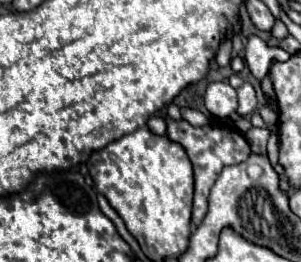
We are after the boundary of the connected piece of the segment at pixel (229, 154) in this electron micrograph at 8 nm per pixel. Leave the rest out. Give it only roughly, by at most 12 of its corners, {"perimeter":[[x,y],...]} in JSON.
{"perimeter":[[166,117],[166,137],[194,169],[192,225],[208,211],[208,193],[226,165],[248,159],[240,133],[192,127]]}

